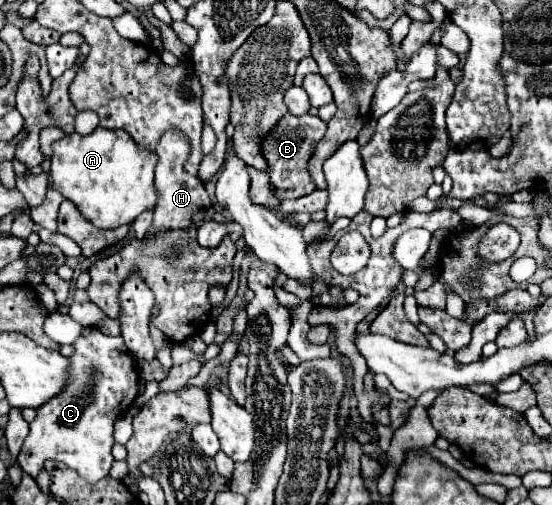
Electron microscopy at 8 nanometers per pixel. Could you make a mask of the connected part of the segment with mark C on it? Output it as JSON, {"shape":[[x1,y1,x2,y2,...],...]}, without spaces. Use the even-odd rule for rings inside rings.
{"shape":[[84,328,84,332,76,338,74,354,68,358,68,380,60,394,44,402,36,408,36,418,30,422,30,434,24,440,24,446,18,454,18,464,26,474,32,478,38,476,40,468,46,460,60,460,75,470,82,478,91,483,96,483,108,476,114,456,114,422,126,414,132,400,138,394,138,368,132,360,132,354,126,350,126,344,122,342,122,336,106,336,98,328]]}

